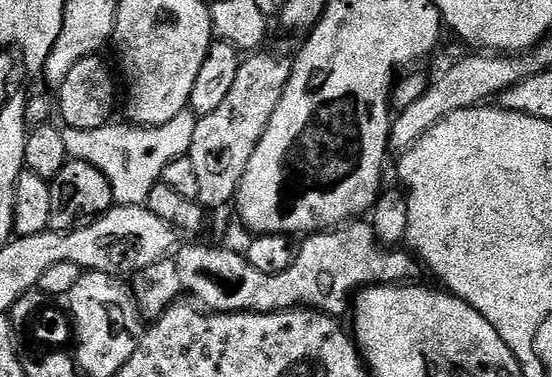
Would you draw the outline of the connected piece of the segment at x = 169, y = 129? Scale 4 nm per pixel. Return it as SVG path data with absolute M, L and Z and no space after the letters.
M191 110L183 111L174 117L174 121L166 121L166 125L157 127L123 127L117 121L112 121L106 127L81 129L67 126L59 113L53 114L50 119L51 126L63 128L69 160L89 163L102 172L106 181L110 181L113 204L122 207L143 207L147 204L150 189L154 189L154 185L163 180L166 165L187 156L190 141L194 141L196 121L197 116Z

